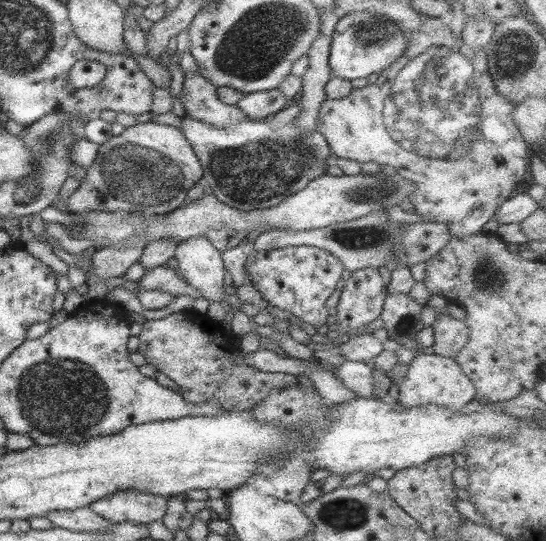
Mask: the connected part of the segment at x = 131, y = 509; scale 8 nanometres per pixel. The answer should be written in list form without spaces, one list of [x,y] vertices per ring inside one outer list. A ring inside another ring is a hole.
[[[133,491],[116,492],[99,499],[89,507],[112,523],[153,523],[167,511],[168,499]]]

